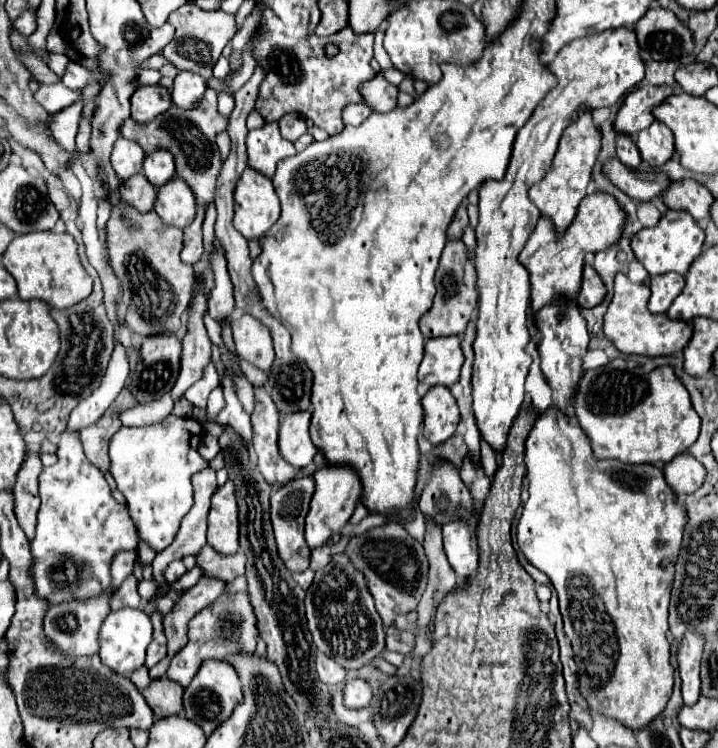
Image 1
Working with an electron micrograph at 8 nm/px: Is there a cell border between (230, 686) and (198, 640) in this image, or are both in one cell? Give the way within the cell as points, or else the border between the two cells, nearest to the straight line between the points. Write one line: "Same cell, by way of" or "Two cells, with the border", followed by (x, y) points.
Two cells, with the border (184, 688), (191, 684), (193, 677), (199, 672), (201, 663), (206, 658), (226, 660)

